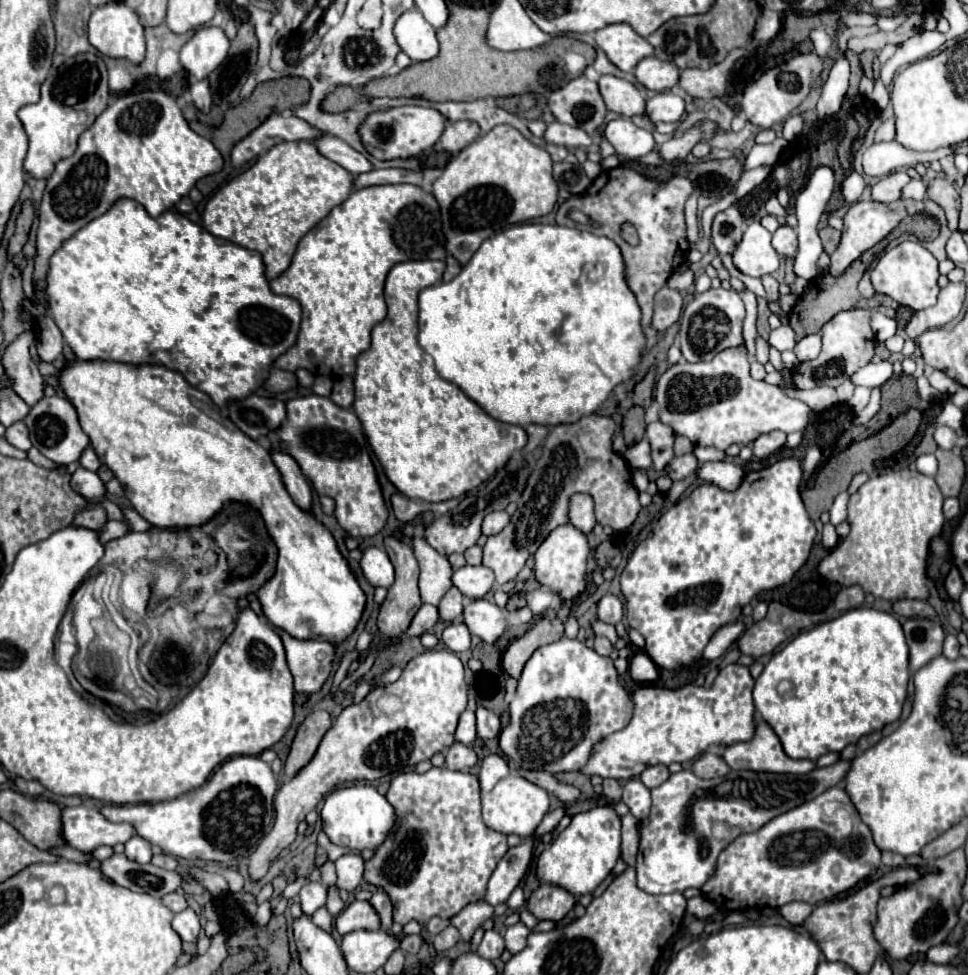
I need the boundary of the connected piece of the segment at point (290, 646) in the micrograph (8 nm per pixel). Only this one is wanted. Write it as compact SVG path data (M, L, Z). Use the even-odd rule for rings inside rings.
M276 627L276 633L280 635L286 647L288 667L294 677L294 689L306 695L320 691L320 687L324 685L324 681L332 671L336 645L330 641L316 641L316 639L302 641L302 639L290 637L284 629L278 629L278 627Z

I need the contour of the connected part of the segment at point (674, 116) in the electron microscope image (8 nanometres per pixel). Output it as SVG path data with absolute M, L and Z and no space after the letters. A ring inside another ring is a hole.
M664 91L656 93L646 101L646 115L652 121L680 121L684 115L684 101L682 97Z

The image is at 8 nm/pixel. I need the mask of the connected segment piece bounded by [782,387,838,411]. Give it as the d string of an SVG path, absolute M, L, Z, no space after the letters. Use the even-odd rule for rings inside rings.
M816 387L816 389L810 389L810 391L794 391L794 389L782 389L782 391L786 395L792 395L792 397L806 401L810 407L814 407L818 411L824 411L824 409L838 403L836 389L830 389L830 387Z

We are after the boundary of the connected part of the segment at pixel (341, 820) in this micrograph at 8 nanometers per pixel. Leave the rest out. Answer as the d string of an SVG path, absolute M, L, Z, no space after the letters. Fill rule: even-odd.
M352 785L344 789L334 789L320 811L322 829L328 839L338 847L348 847L354 851L374 849L380 845L394 827L394 809L372 785Z

